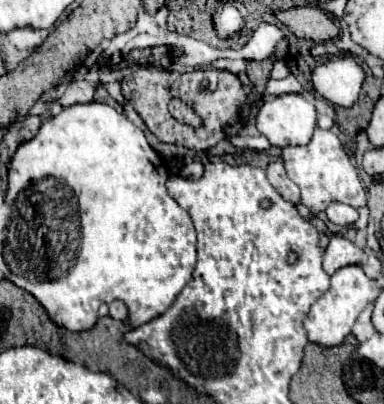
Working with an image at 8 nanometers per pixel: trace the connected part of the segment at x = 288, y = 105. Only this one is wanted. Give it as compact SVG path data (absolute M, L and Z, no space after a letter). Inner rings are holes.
M298 93L264 99L256 127L276 147L308 145L316 129L316 107Z

